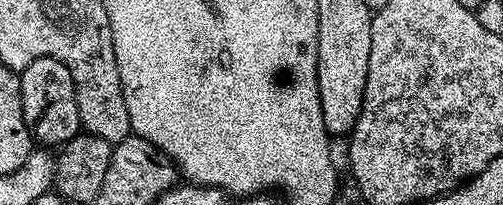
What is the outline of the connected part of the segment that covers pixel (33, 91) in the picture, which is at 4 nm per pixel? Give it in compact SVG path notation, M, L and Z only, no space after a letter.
M39 58L34 60L34 64L19 71L19 76L22 116L26 120L26 128L41 147L59 148L75 134L81 133L76 89L70 76L70 68L66 68L66 64L53 58Z

